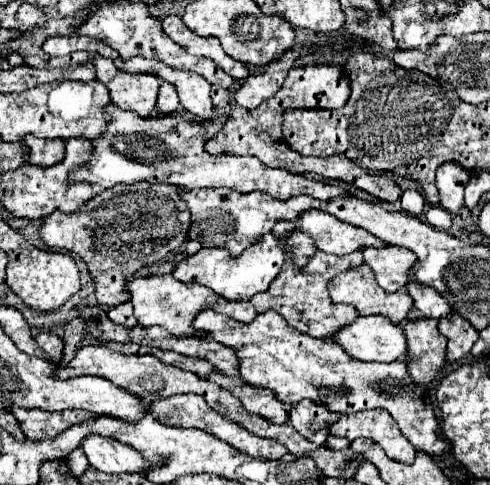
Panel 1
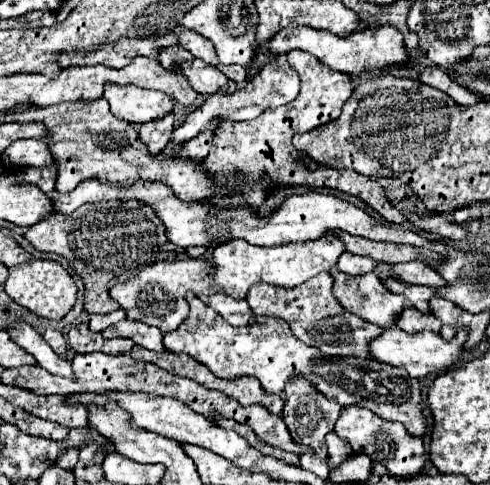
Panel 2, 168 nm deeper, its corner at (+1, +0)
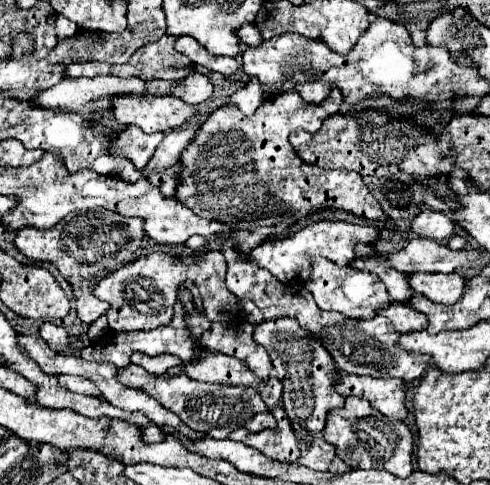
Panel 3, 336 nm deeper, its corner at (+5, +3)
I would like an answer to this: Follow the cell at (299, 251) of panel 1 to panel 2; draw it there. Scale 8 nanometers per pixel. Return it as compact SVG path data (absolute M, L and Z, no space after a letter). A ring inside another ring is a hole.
M325 235L315 241L301 241L301 243L287 243L287 245L277 245L271 249L255 247L249 245L243 239L229 241L225 245L219 245L211 261L215 263L215 273L213 273L213 283L219 285L227 295L235 299L245 299L247 291L255 283L273 283L279 287L297 287L305 283L307 279L319 275L321 271L329 271L339 255L345 251L345 245L339 237L335 235Z

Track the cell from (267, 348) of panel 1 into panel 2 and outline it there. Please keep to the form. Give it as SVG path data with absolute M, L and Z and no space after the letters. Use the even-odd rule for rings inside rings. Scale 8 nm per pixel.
M187 293L187 303L189 303L189 317L179 325L179 329L171 331L165 335L163 345L165 351L169 353L185 353L189 357L193 357L195 361L203 363L205 367L209 367L217 377L223 379L235 379L235 377L243 377L243 375L251 375L257 377L259 383L263 385L263 389L267 393L283 393L287 381L291 377L305 377L309 379L323 395L337 399L343 407L347 405L359 405L365 409L371 409L373 413L377 413L379 417L383 417L385 421L399 421L407 427L407 431L411 435L421 437L425 433L425 417L421 413L421 389L419 389L419 381L409 377L409 373L405 369L399 367L391 367L385 363L379 363L375 359L371 361L361 361L355 357L329 357L323 355L319 349L305 345L303 341L299 341L289 325L281 319L275 317L253 317L249 325L245 327L233 327L227 321L223 321L223 317L219 317L219 313L215 313L211 307L207 307L203 301L199 301L199 297L195 297L195 293Z

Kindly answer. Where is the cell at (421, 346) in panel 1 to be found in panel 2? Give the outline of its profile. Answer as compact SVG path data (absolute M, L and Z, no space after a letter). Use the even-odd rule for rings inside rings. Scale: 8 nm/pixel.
M405 307L403 313L397 317L397 327L401 327L407 333L431 329L435 333L441 331L441 321L435 319L431 313L419 313L415 307Z

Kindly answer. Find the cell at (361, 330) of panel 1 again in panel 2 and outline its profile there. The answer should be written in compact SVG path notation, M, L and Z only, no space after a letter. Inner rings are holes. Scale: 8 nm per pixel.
M391 327L391 329L385 329L385 333L379 335L375 341L371 341L369 345L371 345L373 359L393 365L393 367L403 367L409 371L411 377L419 379L419 377L427 377L429 373L445 371L445 369L453 367L455 363L459 363L465 341L467 341L465 329L459 329L451 341L445 341L441 335L431 333L427 329L423 333L405 333L399 327Z

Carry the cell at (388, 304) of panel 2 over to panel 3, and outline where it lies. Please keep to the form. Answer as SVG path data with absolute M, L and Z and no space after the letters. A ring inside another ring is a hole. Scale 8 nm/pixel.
M315 258L311 278L305 282L305 286L307 286L307 290L311 290L315 302L319 304L321 310L337 310L337 312L341 312L349 318L357 318L357 320L369 320L377 314L377 310L387 308L391 304L391 298L383 286L383 282L379 282L379 278L375 278L375 274L359 272L351 266L337 266L335 262L331 262L327 258Z

